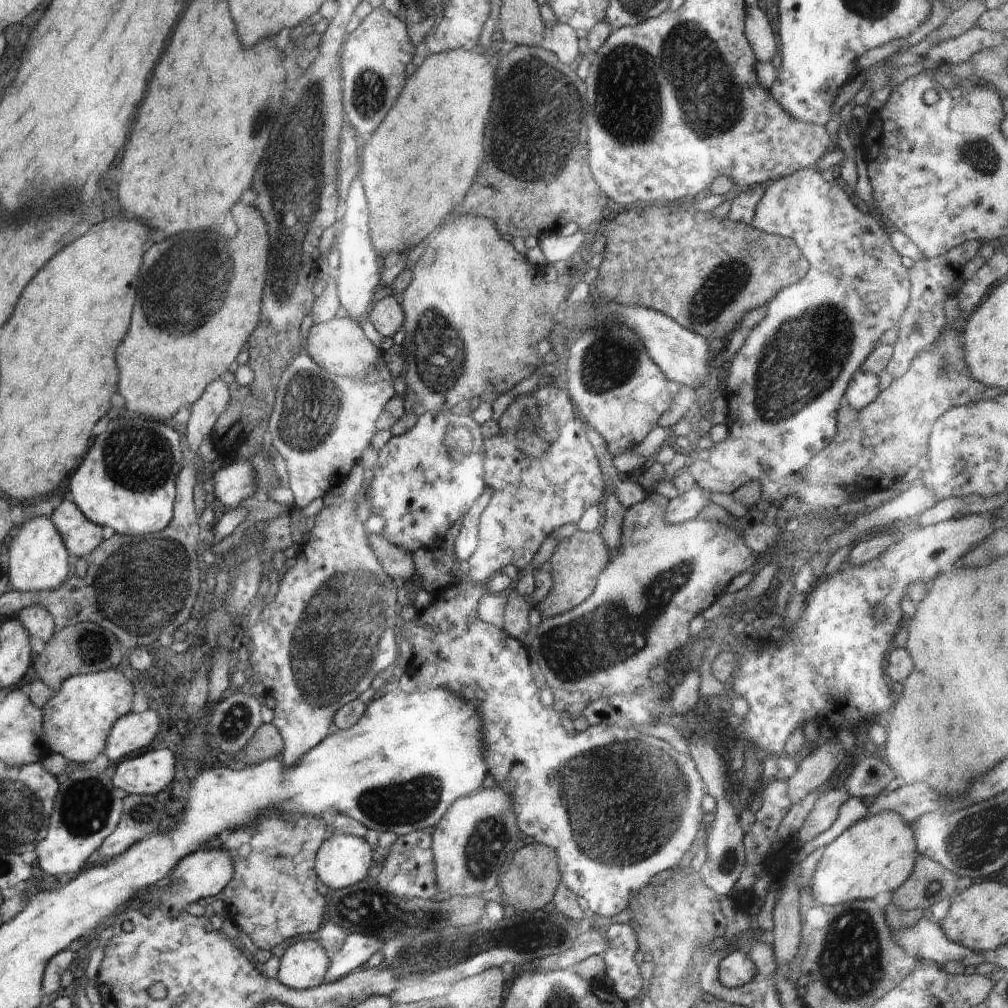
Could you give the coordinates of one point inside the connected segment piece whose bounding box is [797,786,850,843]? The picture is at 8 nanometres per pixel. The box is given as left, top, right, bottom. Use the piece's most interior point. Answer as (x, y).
(825, 811)

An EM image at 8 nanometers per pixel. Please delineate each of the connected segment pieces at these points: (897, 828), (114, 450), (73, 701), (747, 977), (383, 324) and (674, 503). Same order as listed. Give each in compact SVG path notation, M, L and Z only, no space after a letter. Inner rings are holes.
M878 811L847 828L824 846L810 881L815 899L822 904L849 903L900 888L914 872L916 842L910 826L894 812Z
M122 409L118 418L108 422L106 430L96 438L86 464L70 478L74 504L94 524L110 526L121 535L162 531L172 520L172 504L176 500L174 482L184 465L180 442L178 432L156 418Z
M116 668L68 677L42 709L43 733L50 751L83 765L92 762L104 752L116 720L130 712L132 698L132 684Z
M739 950L721 958L718 970L719 981L728 988L742 986L742 984L750 982L754 978L754 974L756 974L754 961L749 957L748 953Z
M387 295L373 304L369 321L382 336L393 337L403 329L405 312L395 296Z
M694 486L692 492L684 492L667 503L665 521L668 523L683 523L696 519L702 515L703 510L710 504L710 491Z

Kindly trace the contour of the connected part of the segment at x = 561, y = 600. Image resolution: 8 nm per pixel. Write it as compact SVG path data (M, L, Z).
M600 531L587 532L586 534L574 532L574 536L570 536L568 540L558 542L557 548L548 562L548 565L551 566L551 577L553 578L551 591L545 599L534 606L542 618L565 613L582 604L592 594L598 575L612 557L610 554L612 554L612 551L606 546Z

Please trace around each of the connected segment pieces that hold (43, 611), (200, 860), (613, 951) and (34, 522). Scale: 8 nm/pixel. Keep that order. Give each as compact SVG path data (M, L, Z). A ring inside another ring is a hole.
M32 605L23 608L16 616L28 630L34 635L39 645L49 642L56 632L53 614L44 605Z
M200 848L187 854L180 859L180 863L176 865L176 870L168 876L170 884L162 895L161 907L169 913L177 915L184 911L187 905L197 902L200 898L208 899L209 896L218 898L225 886L232 880L232 872L234 872L232 862L232 855L225 848L209 850Z
M631 923L611 925L602 936L608 938L605 951L606 972L614 982L614 990L619 997L631 1000L642 989L644 980L640 974L640 965L633 959L638 949L637 934Z
M46 515L34 516L21 522L18 528L14 528L14 532L10 532L10 540L6 541L9 548L7 554L10 559L9 573L14 589L18 592L55 589L56 587L60 587L64 583L64 580L68 578L68 572L73 572L71 568L68 568L68 556L70 556L70 552L67 549L66 542L63 540L62 532L54 524L54 520L46 517Z

